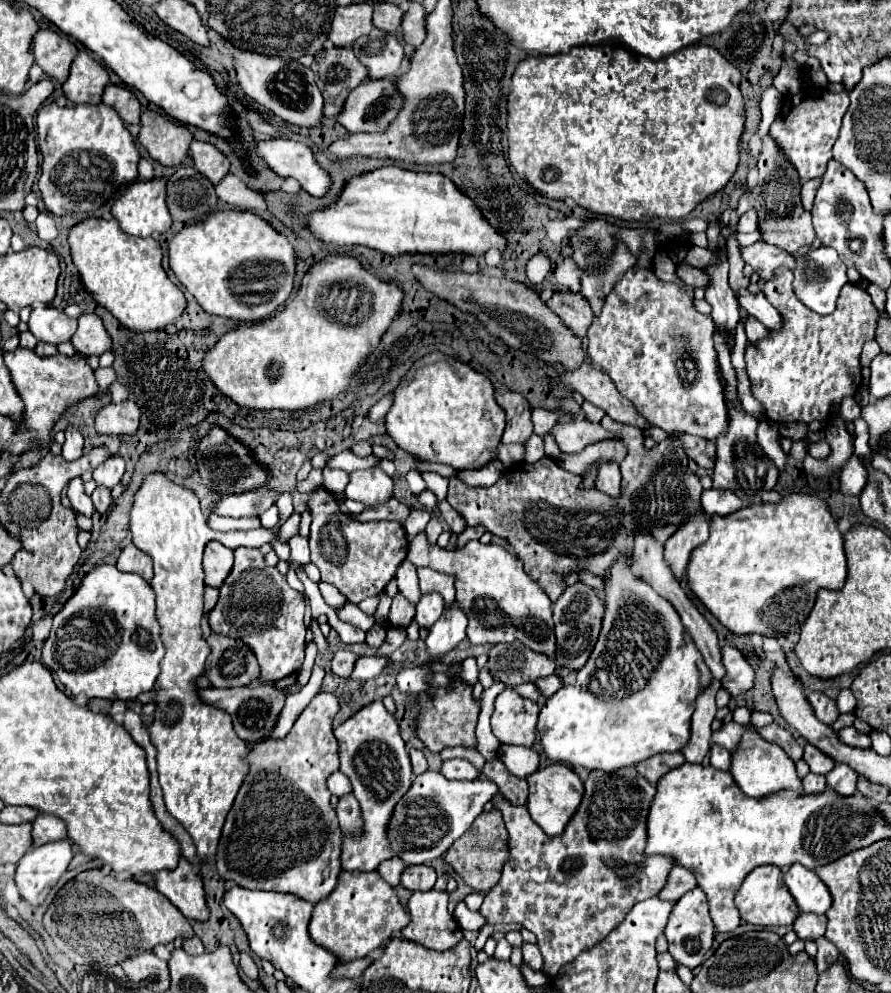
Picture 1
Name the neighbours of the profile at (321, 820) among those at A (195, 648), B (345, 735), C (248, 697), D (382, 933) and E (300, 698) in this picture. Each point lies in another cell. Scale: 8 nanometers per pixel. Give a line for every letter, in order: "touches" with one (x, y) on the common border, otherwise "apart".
A: touches (233, 801)
B: touches (337, 748)
C: touches (261, 741)
D: touches (331, 891)
E: touches (296, 720)

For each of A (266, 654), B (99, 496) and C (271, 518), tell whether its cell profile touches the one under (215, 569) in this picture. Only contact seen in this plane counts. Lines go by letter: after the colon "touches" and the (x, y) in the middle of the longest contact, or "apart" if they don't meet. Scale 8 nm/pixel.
A: touches (230, 570)
B: apart
C: apart

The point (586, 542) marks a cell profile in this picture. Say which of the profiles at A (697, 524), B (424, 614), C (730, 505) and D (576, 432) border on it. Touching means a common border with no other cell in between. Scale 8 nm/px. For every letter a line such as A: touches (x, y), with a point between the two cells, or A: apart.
A: touches (680, 524)
B: apart
C: touches (699, 499)
D: touches (610, 430)

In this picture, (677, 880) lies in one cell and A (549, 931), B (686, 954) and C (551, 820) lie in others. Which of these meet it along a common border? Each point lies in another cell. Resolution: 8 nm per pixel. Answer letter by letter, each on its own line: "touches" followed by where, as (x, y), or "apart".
A: touches (666, 880)
B: touches (686, 892)
C: apart

